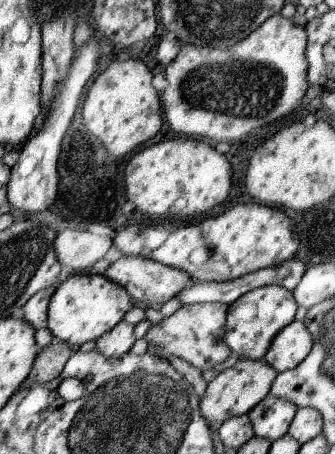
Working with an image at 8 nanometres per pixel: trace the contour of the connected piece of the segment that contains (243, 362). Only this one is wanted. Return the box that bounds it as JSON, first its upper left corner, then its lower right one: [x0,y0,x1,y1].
[199,359,277,425]

